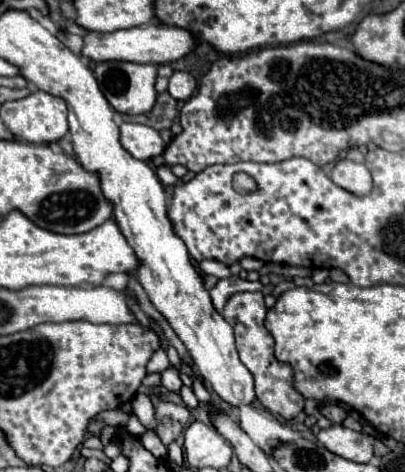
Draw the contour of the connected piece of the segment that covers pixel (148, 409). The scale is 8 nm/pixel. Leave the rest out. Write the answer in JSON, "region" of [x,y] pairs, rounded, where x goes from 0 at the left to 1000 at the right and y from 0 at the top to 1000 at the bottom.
{"region":[[[341,833],[326,845],[326,862],[331,862],[331,875],[336,875],[336,883],[346,888],[351,900],[375,900],[375,892],[380,892],[380,858],[375,858],[370,837]]]}

